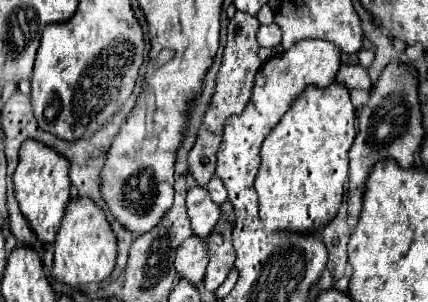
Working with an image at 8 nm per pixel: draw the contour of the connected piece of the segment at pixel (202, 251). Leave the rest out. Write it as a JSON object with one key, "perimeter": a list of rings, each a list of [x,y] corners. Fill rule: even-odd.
{"perimeter":[[[190,236],[178,246],[174,266],[180,278],[188,278],[192,284],[202,282],[208,266],[208,244],[198,236]]]}

